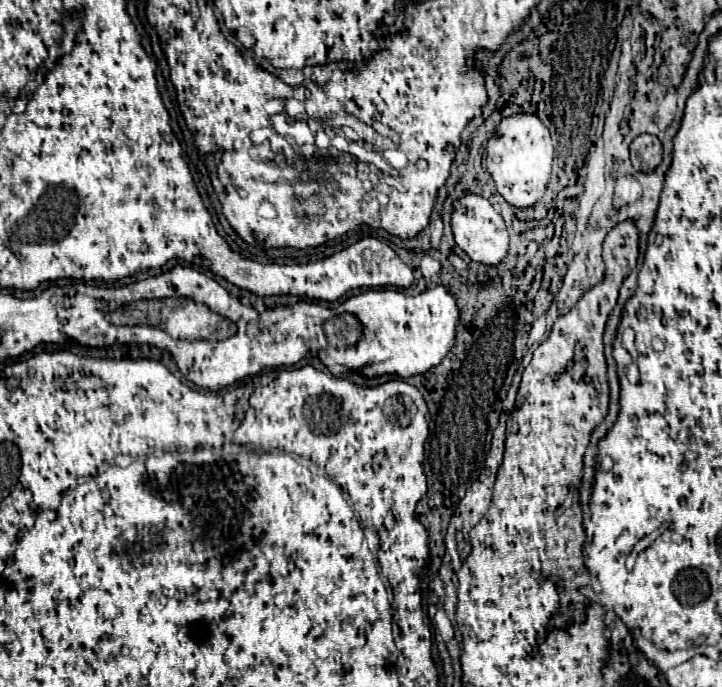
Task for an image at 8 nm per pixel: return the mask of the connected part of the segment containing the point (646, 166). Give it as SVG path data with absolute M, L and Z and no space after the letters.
M638 135L630 145L630 157L632 165L636 165L636 171L650 173L658 167L662 161L662 145L656 135Z

